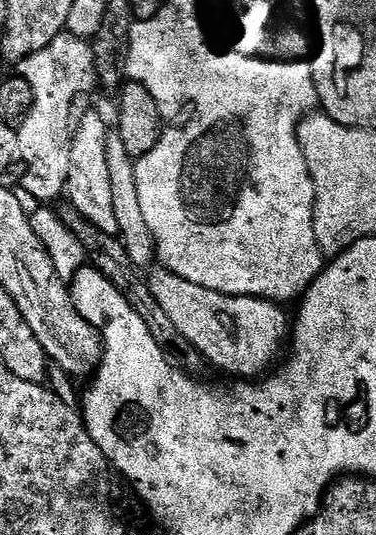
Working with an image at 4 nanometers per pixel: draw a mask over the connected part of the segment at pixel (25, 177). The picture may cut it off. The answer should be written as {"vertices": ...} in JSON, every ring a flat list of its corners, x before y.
{"vertices":[[60,34,41,50,37,50,33,55,26,56,24,60,18,61,17,72,29,83,34,96,34,106,31,108,33,118,24,120,17,130,19,138,18,156,20,165,23,167,19,186,37,198,41,204,49,204,53,202,51,200,57,197,60,199,67,187,70,165,69,154,71,153,73,135,73,124,72,121,69,122,71,108,82,93,87,94,92,89,95,90,98,85,90,43,86,40,79,40,75,36]]}

